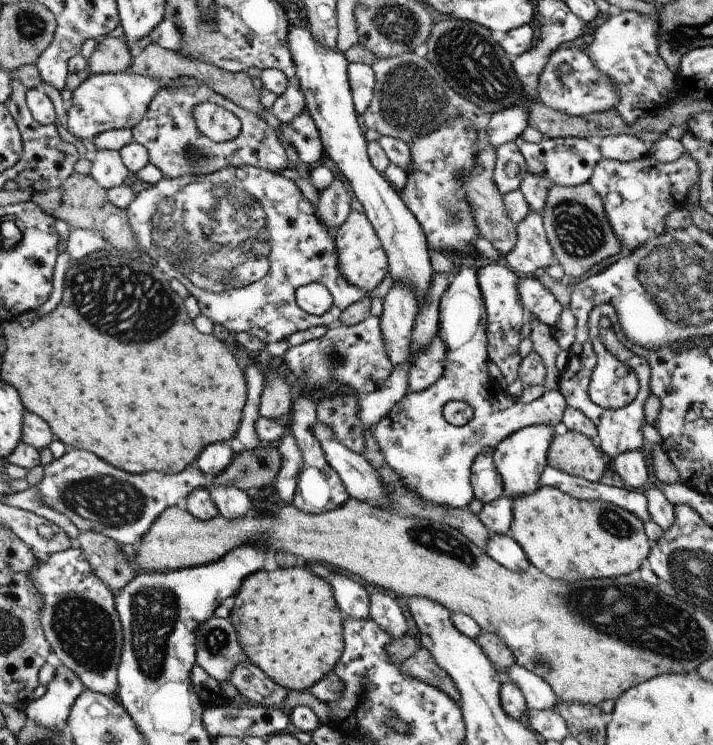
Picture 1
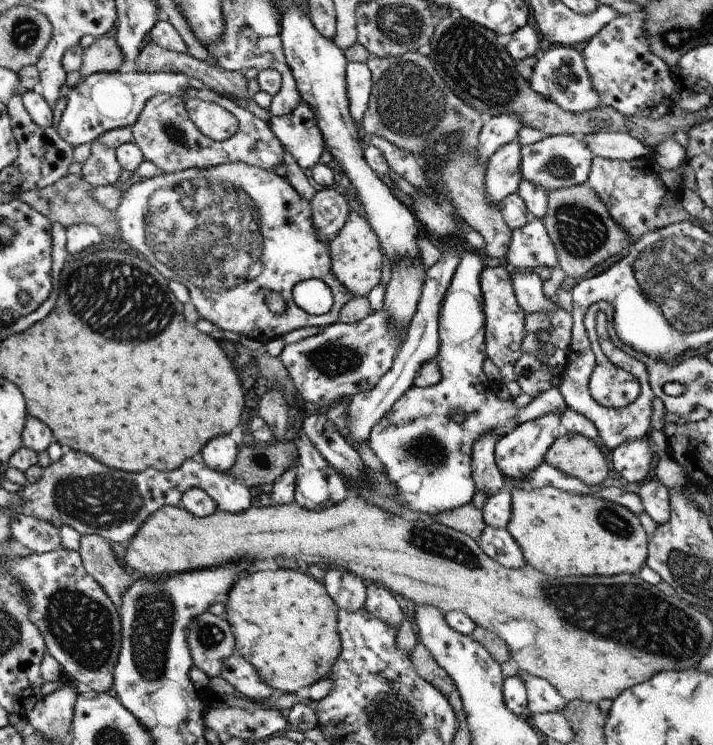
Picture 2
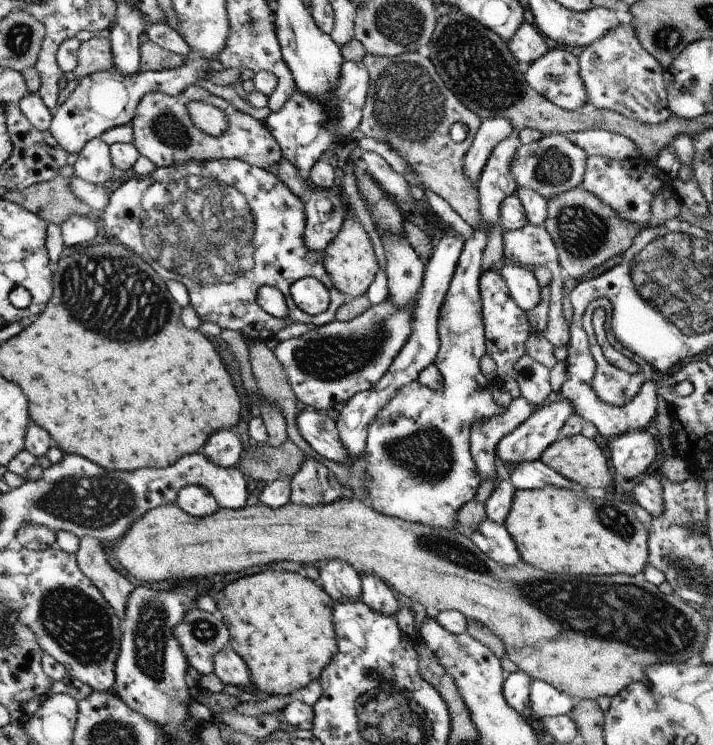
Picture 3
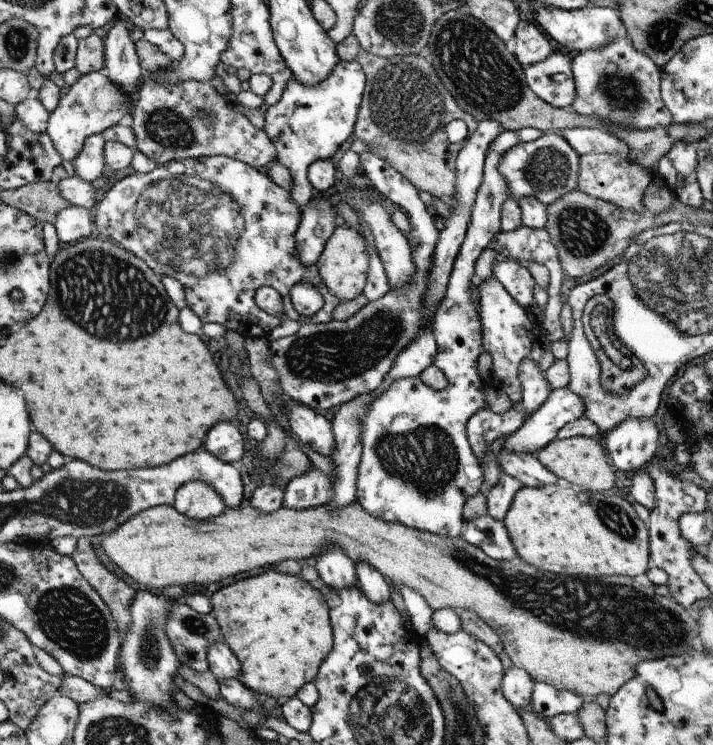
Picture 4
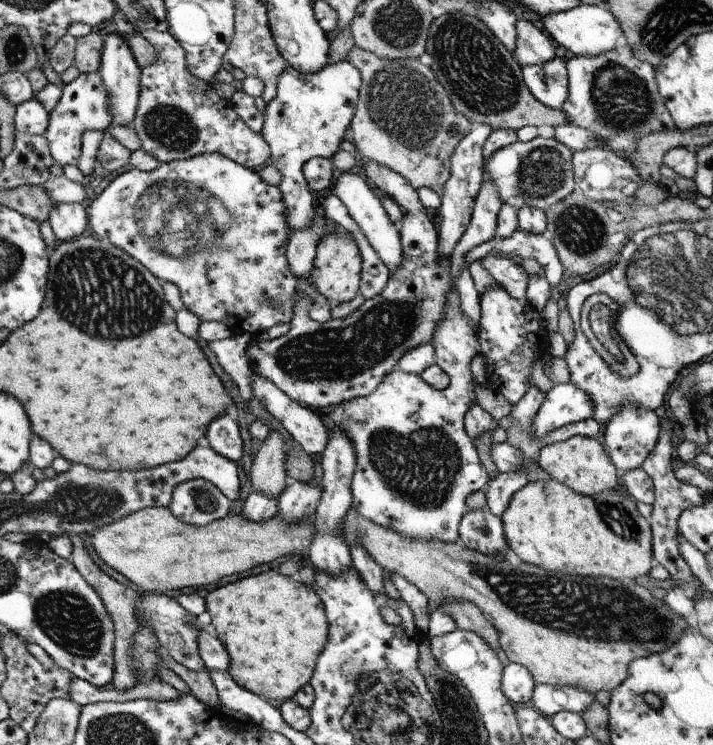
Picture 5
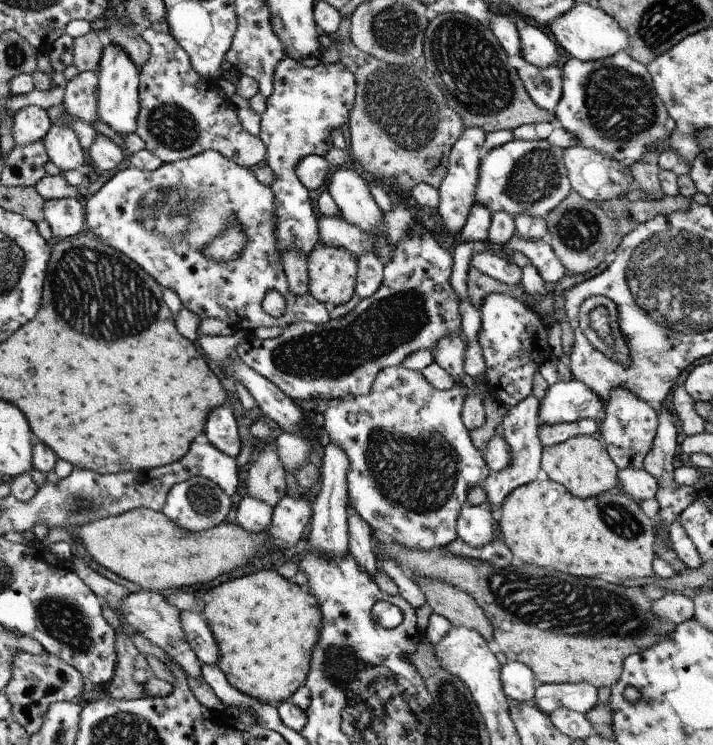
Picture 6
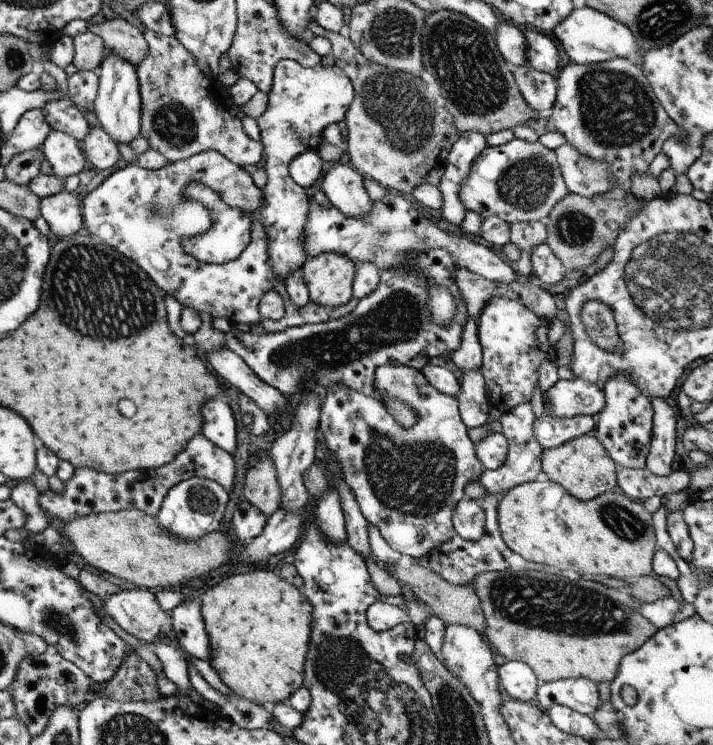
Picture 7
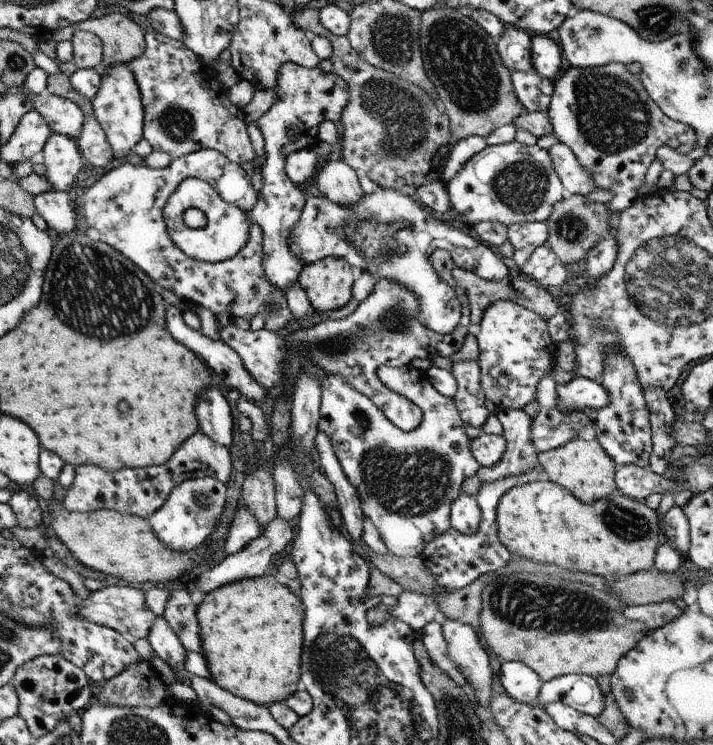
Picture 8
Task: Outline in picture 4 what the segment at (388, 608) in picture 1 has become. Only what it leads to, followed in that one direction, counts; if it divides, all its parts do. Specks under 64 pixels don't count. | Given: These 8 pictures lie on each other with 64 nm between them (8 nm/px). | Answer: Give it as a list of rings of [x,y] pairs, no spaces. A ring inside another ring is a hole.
[[[356,562],[356,576],[358,588],[366,595],[366,598],[375,605],[383,605],[391,600],[392,585],[373,566]]]

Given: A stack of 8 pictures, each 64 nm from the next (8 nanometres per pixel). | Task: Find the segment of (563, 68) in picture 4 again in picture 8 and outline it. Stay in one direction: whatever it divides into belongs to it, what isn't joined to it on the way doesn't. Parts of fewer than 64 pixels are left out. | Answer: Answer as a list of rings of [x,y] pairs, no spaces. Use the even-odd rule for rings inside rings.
[[[535,70],[511,71],[514,92],[528,112],[547,112],[555,86],[549,78],[541,77]]]

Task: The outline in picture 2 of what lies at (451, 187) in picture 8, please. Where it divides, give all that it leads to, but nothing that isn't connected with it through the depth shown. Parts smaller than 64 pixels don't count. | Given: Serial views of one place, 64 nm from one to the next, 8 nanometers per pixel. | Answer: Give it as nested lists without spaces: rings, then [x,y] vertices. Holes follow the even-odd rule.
[[[554,135],[531,145],[521,145],[521,176],[531,183],[544,187],[546,192],[570,188],[587,182],[595,154],[585,145],[582,137]]]

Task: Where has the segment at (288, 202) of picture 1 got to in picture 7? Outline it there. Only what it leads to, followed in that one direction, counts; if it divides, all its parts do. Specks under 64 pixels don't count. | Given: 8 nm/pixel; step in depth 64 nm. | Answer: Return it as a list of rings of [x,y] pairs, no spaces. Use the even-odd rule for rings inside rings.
[[[208,150],[193,155],[177,162],[166,164],[159,170],[149,170],[135,163],[128,164],[114,172],[92,192],[81,192],[82,209],[84,218],[84,231],[98,236],[108,246],[115,247],[123,255],[127,255],[132,262],[143,267],[151,279],[168,295],[179,299],[184,307],[193,308],[196,312],[209,314],[212,318],[220,317],[230,321],[236,327],[238,324],[254,327],[261,324],[261,329],[267,333],[277,333],[291,327],[306,323],[325,323],[328,320],[328,309],[308,301],[304,306],[296,306],[288,294],[284,282],[271,267],[271,254],[266,227],[256,217],[251,224],[251,239],[248,246],[242,251],[239,258],[227,263],[200,262],[195,256],[188,254],[182,246],[184,239],[194,238],[200,234],[209,234],[218,231],[219,223],[213,220],[211,210],[202,202],[184,200],[182,192],[190,182],[200,182],[212,188],[220,200],[233,209],[244,213],[256,214],[258,209],[263,209],[266,196],[263,190],[254,184],[251,170],[237,166],[226,155],[216,150]],[[275,290],[280,294],[285,304],[285,315],[280,320],[265,319],[260,315],[259,304],[266,292]]]

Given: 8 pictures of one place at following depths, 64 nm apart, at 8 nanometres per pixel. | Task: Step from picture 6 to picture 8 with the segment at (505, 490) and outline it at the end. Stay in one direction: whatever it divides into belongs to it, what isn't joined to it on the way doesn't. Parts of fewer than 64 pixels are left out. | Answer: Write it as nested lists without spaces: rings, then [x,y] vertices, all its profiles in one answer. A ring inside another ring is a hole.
[[[523,409],[498,410],[496,416],[503,427],[506,450],[494,466],[480,465],[477,476],[481,482],[496,482],[498,478],[524,474],[539,464],[539,452],[532,446],[530,438],[533,419]]]

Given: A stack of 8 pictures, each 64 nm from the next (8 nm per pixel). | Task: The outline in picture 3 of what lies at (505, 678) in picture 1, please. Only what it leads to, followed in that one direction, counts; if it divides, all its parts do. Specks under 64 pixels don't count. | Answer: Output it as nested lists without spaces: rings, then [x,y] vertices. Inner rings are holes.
[[[531,679],[530,708],[528,715],[535,719],[548,715],[568,715],[575,707],[576,700],[545,680]]]

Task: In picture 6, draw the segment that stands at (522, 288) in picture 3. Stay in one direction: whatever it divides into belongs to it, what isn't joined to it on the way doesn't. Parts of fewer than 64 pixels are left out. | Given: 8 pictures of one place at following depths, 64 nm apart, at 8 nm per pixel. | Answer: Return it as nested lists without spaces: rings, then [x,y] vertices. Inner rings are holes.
[[[490,250],[474,256],[470,266],[475,266],[480,272],[487,274],[494,280],[507,284],[511,289],[515,289],[515,291],[522,289],[522,269],[515,263],[492,254]]]

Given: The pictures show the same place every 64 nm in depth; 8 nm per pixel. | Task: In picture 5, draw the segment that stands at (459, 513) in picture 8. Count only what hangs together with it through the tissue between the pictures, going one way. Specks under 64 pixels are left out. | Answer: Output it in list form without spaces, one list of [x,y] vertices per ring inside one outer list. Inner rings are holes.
[[[488,505],[465,513],[459,524],[459,541],[468,548],[492,557],[505,556],[509,549],[502,519],[494,516]]]

